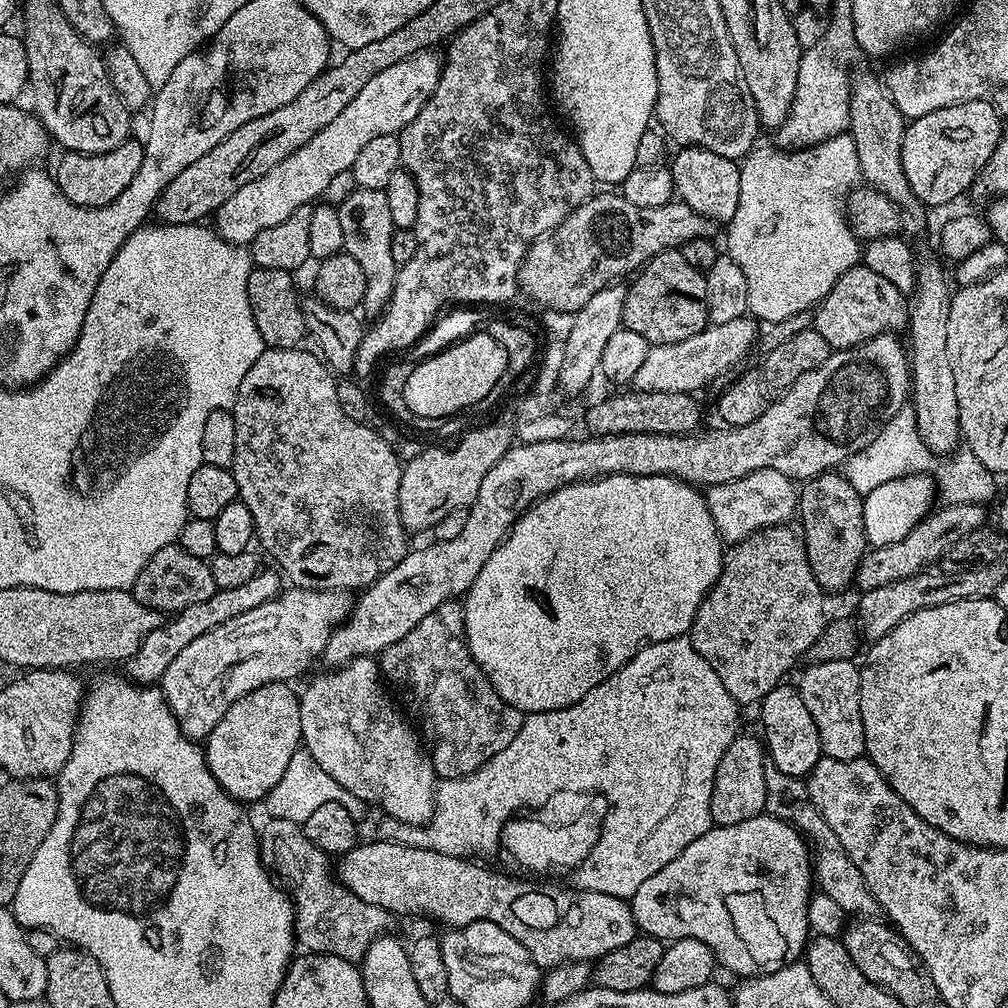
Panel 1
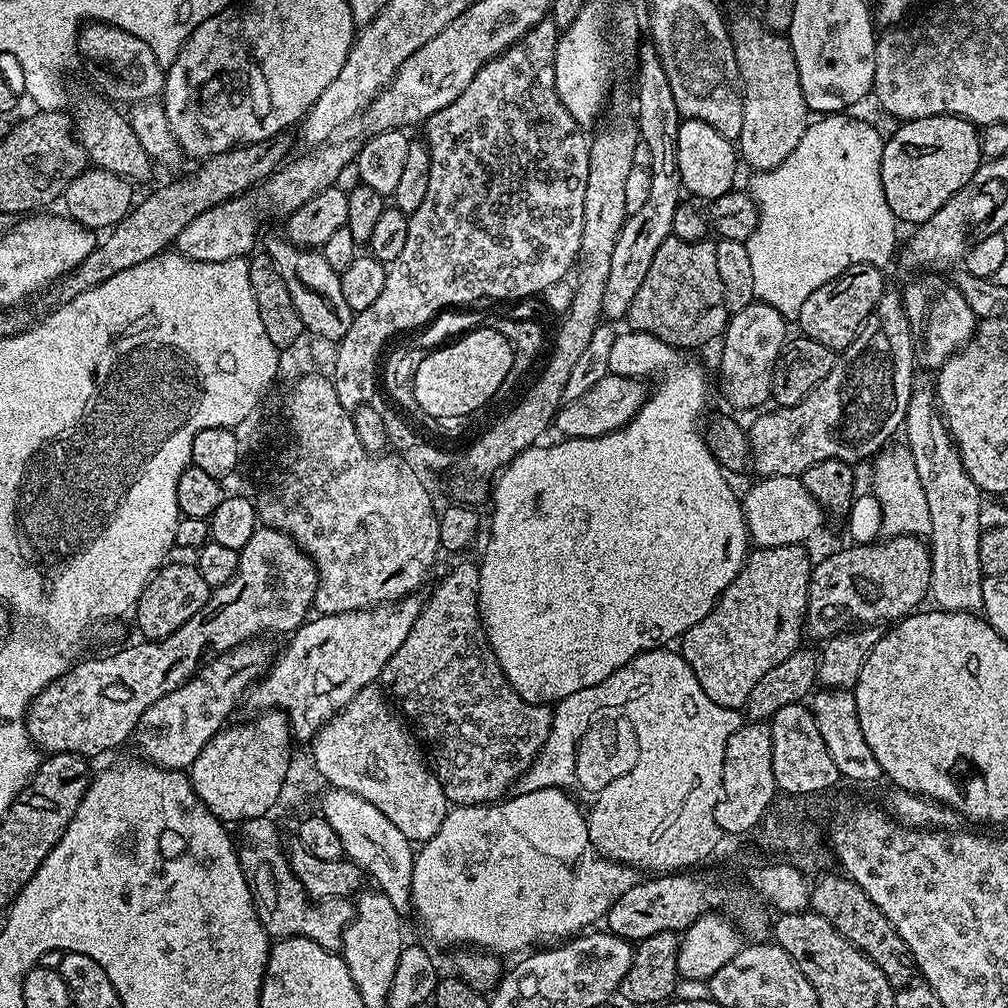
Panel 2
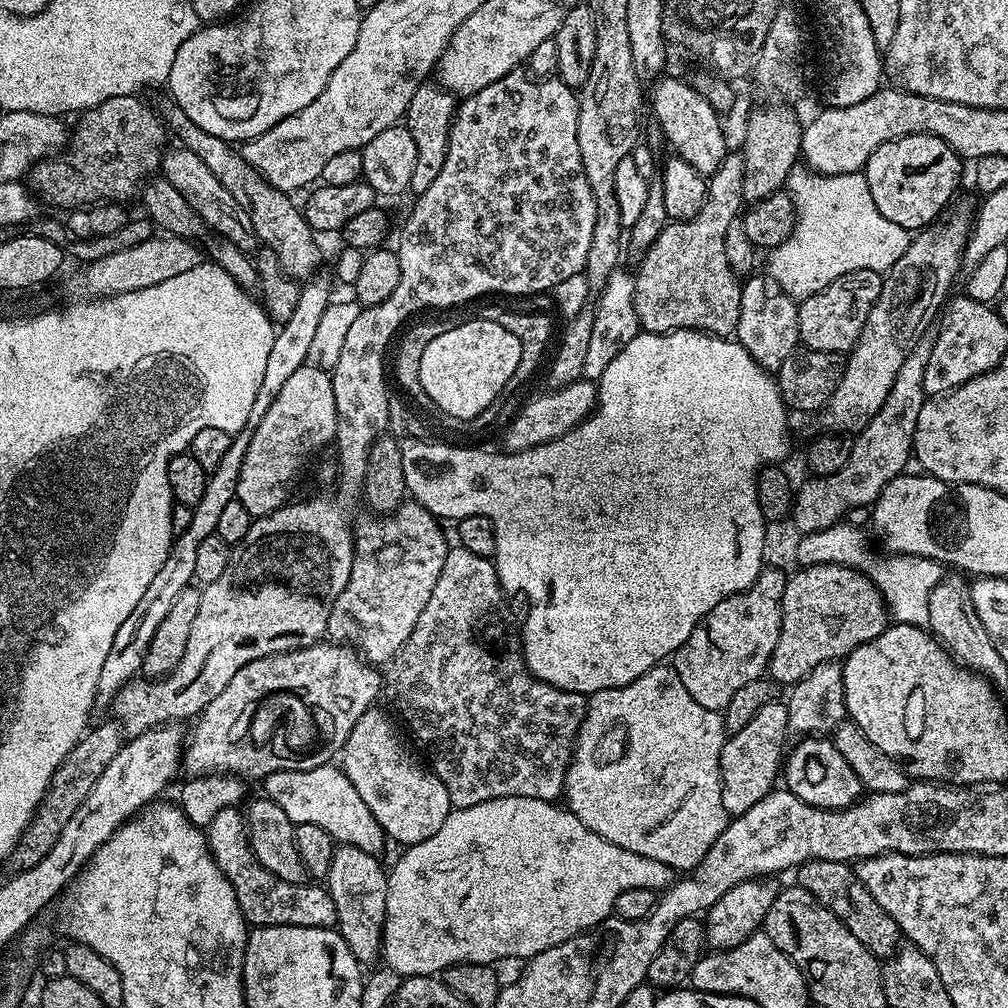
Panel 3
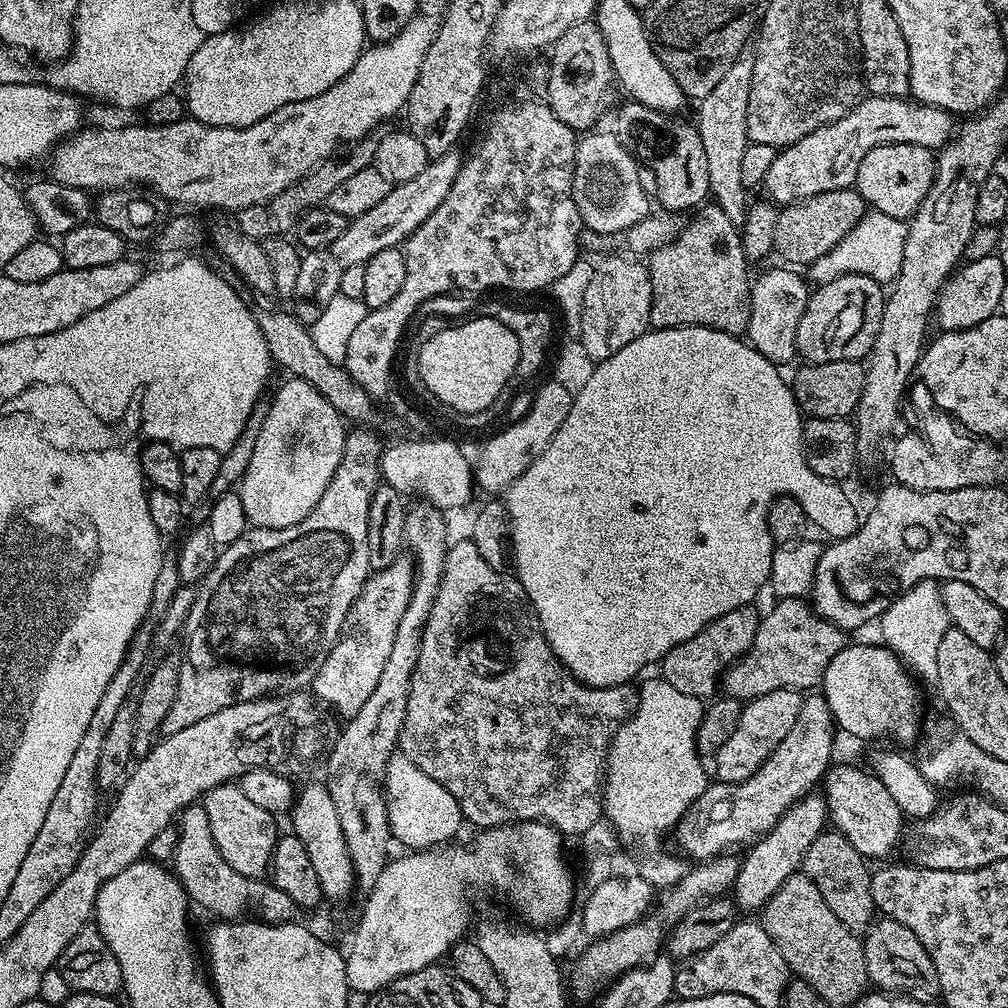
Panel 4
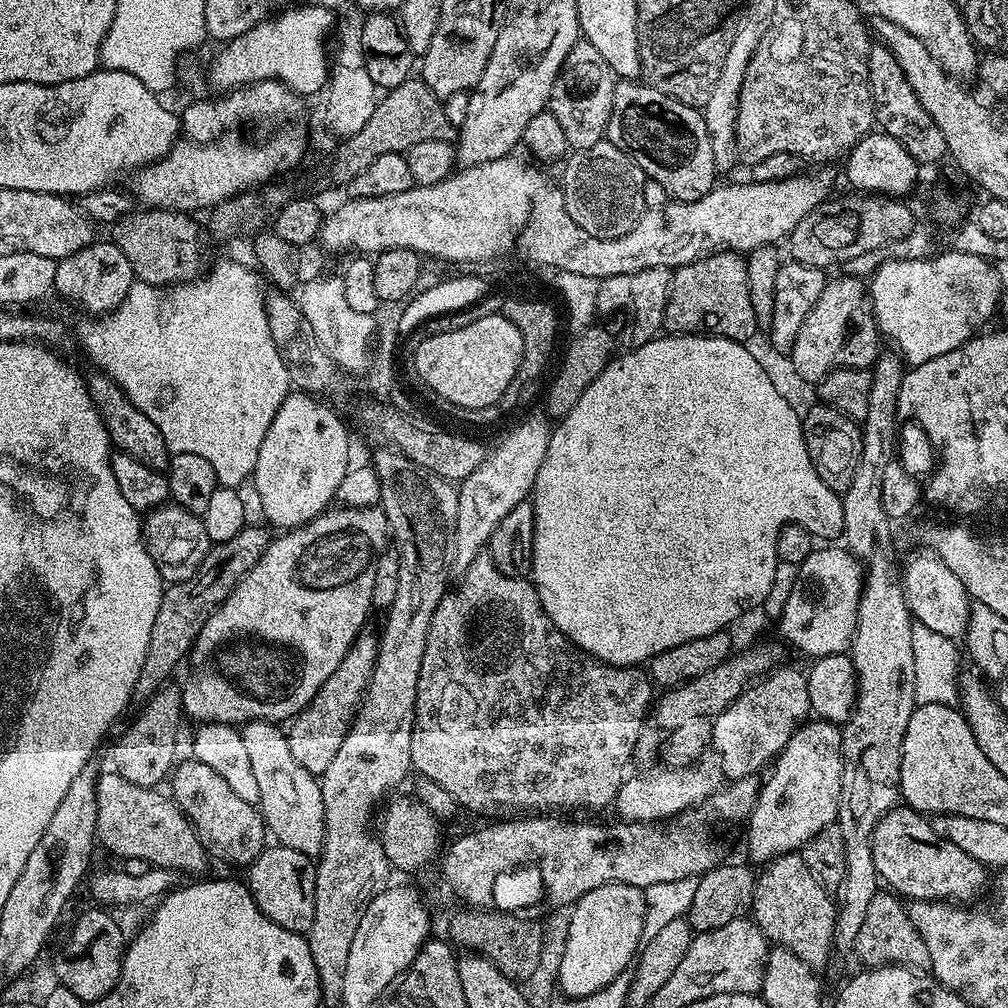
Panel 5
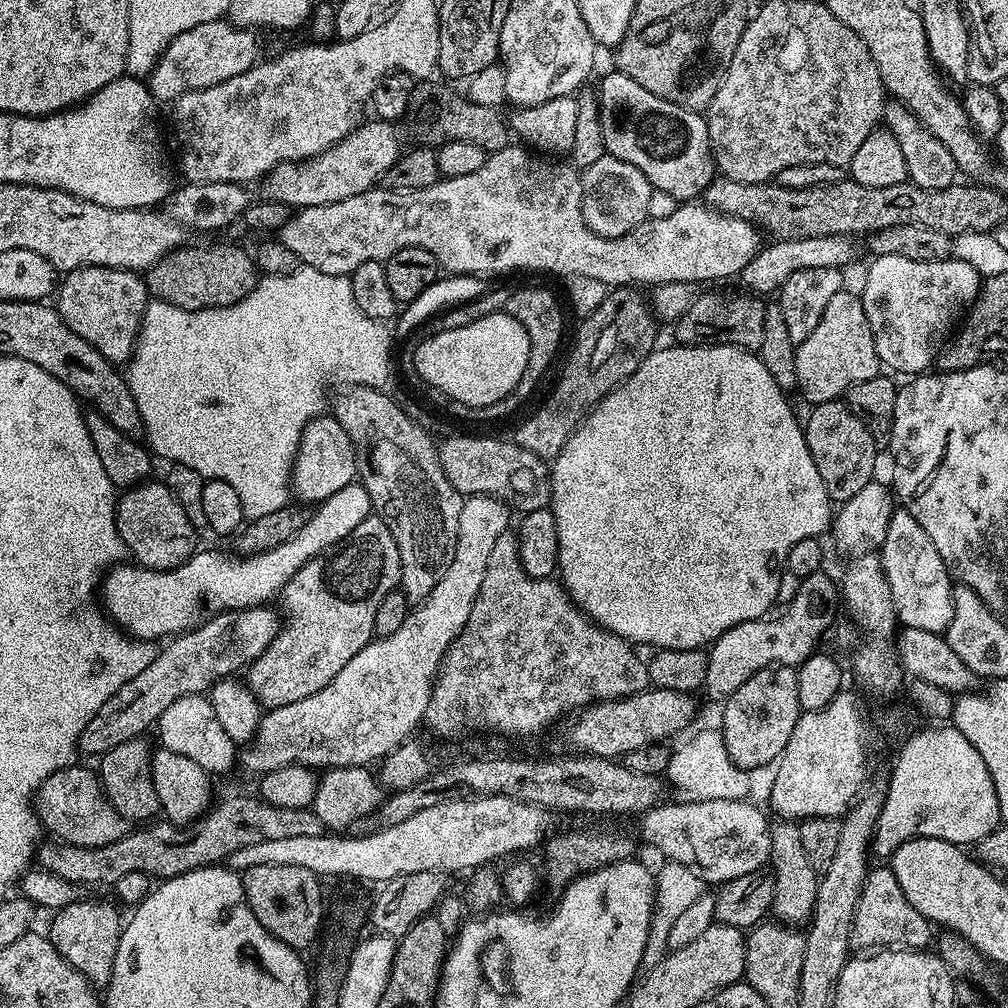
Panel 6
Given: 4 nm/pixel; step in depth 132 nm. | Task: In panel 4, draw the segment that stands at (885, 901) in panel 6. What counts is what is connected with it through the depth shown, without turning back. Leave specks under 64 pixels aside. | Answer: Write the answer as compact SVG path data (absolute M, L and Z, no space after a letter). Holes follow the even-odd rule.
M877 918L867 932L863 933L864 957L866 958L866 974L869 981L877 989L888 994L903 994L917 1000L935 1001L940 994L938 974L934 970L934 962L930 962L930 954L914 938L911 930L906 930L902 922L894 922L887 918Z

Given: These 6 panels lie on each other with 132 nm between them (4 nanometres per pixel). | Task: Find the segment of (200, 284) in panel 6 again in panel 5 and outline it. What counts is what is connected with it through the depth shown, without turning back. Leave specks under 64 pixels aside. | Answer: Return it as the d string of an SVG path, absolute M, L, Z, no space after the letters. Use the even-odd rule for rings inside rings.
M149 207L147 210L137 210L131 216L111 225L110 239L120 247L122 254L126 254L133 277L139 283L153 284L159 288L167 288L169 284L187 284L205 271L206 236L201 225L199 228L192 220L195 219L186 212L170 212L163 208Z

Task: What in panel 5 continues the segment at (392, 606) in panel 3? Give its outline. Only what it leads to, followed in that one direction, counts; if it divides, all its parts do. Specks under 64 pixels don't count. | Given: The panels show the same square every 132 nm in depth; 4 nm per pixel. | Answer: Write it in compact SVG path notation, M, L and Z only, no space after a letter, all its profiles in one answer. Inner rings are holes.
M364 630L352 643L352 649L338 662L338 670L326 678L326 682L318 690L312 703L300 713L293 716L286 728L290 751L294 754L295 761L306 770L319 774L334 762L334 754L338 754L338 746L346 738L352 721L356 718L358 705L363 701L368 683L372 681L372 671L378 658L380 649L379 635L374 631Z

